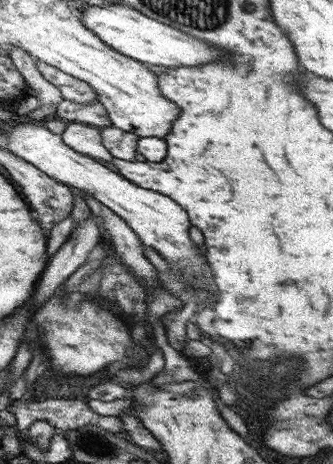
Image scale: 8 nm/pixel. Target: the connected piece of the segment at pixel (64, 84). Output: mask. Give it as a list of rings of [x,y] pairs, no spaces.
[[[36,61],[35,65],[42,78],[53,84],[60,91],[62,99],[69,100],[72,103],[84,104],[97,99],[94,90],[85,82],[72,78],[72,76],[64,74],[61,70],[44,64],[44,62]]]

